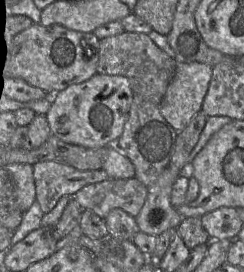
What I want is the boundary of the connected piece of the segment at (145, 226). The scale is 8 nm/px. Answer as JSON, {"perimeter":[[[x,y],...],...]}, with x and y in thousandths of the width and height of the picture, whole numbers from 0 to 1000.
{"perimeter":[[[684,610],[607,684],[594,743],[553,798],[570,849],[643,871],[697,838],[730,835],[750,801],[705,757],[697,717],[705,680],[738,643],[734,625]]]}

